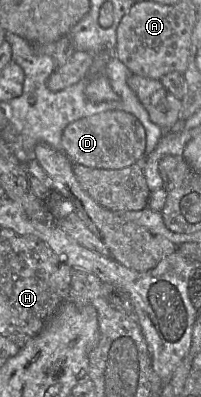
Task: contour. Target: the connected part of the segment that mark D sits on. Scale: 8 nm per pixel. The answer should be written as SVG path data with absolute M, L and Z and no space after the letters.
M107 110L68 124L62 134L62 150L74 164L98 169L122 169L145 159L146 131L132 114Z

